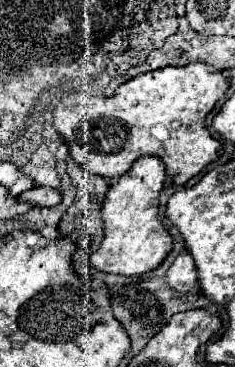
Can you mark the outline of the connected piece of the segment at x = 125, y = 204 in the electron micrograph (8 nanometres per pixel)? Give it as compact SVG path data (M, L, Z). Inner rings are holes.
M142 156L138 162L134 162L130 172L126 172L118 180L112 180L102 208L104 240L100 244L100 250L88 256L88 265L120 276L140 276L164 262L164 258L172 250L172 236L158 214L164 180L166 166L158 156Z

